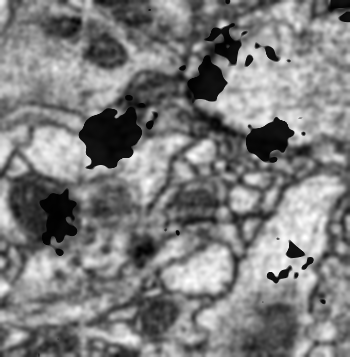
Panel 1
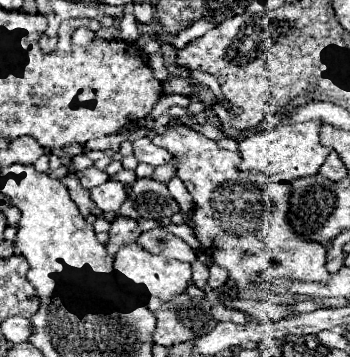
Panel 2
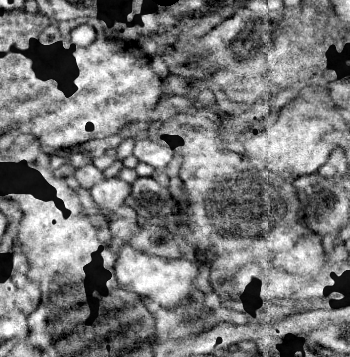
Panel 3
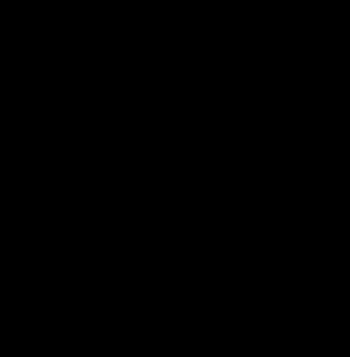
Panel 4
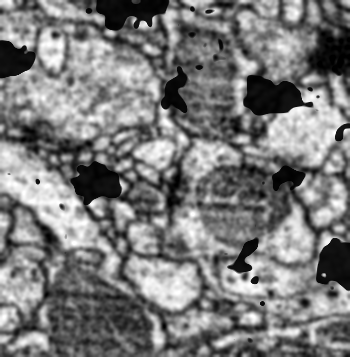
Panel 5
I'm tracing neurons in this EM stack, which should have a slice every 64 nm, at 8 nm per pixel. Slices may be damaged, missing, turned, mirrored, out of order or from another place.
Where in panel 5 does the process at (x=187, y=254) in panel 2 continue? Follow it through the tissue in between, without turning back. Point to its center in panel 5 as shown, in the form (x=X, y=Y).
(x=143, y=238)

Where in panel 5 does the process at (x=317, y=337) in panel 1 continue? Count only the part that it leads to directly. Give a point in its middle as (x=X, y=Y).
(x=6, y=319)

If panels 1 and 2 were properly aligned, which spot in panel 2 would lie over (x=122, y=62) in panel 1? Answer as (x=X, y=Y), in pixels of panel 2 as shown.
(x=227, y=62)

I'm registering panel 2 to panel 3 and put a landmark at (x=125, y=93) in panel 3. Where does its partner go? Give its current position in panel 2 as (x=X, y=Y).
(x=125, y=93)

